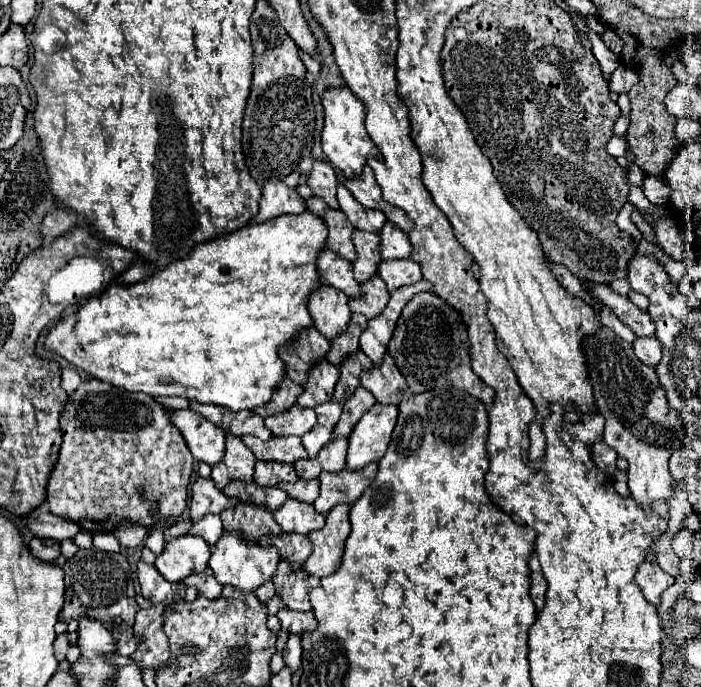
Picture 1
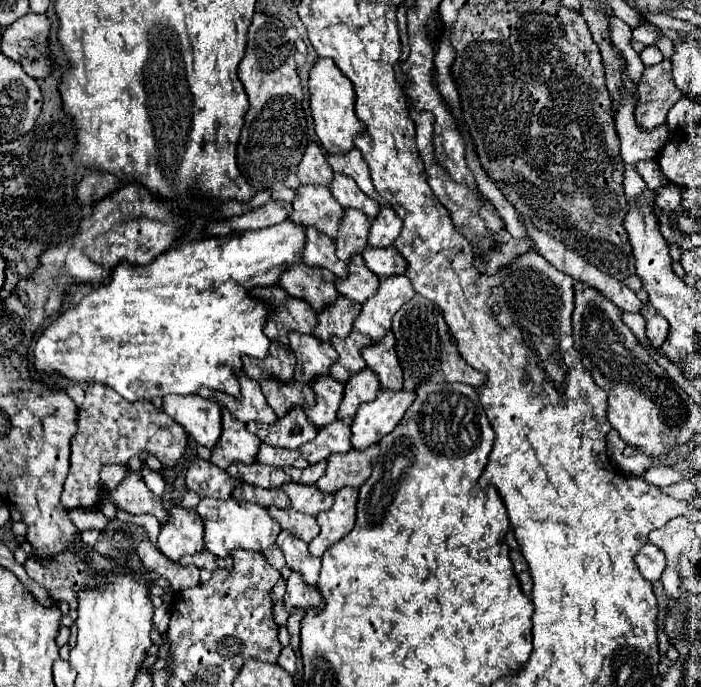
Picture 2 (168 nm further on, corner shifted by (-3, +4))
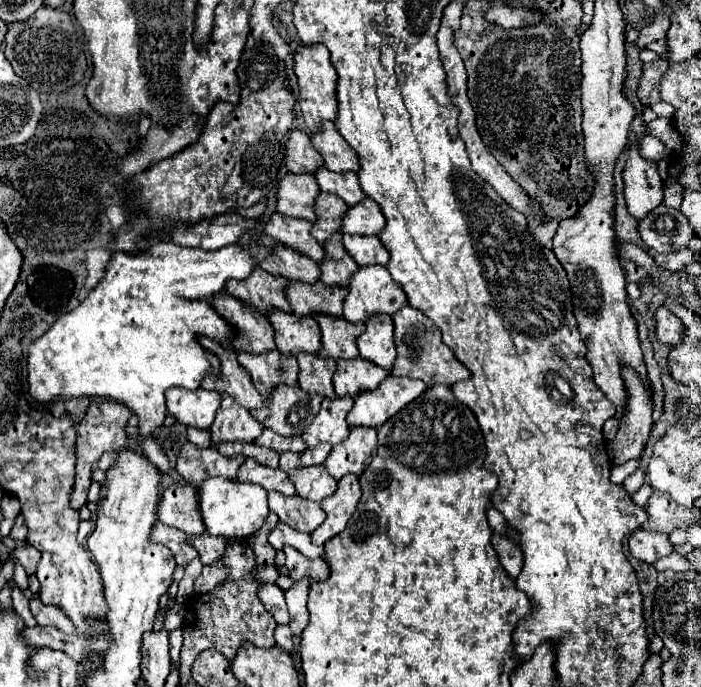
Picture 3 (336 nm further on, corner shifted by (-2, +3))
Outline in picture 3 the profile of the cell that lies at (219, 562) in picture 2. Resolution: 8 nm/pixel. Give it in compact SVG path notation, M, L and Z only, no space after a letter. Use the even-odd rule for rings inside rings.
M204 533L204 535L196 537L196 539L192 539L192 545L196 547L202 565L214 565L224 553L226 539L224 537L208 537Z

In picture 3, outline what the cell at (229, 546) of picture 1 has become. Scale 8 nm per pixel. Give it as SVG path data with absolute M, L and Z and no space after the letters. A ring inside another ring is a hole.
M210 477L198 487L198 509L202 521L206 525L206 533L212 537L226 537L226 539L248 539L264 525L268 517L268 503L266 491L260 485L248 485L230 481L226 477Z

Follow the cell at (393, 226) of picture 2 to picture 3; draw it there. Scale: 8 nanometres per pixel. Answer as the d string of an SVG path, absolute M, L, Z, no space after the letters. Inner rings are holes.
M366 197L362 203L348 209L344 215L344 233L350 235L362 235L362 237L378 237L380 229L384 229L384 215L380 213L380 207L376 201Z

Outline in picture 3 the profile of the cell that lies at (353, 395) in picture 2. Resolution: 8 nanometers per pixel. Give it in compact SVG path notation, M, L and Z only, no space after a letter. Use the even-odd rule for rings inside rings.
M358 357L354 361L338 361L338 369L334 373L334 389L338 397L356 397L362 391L376 389L382 379L386 379L388 371L382 367L368 363Z

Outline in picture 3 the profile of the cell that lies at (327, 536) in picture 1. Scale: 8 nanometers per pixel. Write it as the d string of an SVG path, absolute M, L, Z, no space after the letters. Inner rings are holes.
M344 475L338 481L338 489L334 495L322 501L322 509L326 511L326 521L312 533L312 543L324 545L334 535L344 531L348 519L356 511L356 505L360 501L360 481L356 475Z

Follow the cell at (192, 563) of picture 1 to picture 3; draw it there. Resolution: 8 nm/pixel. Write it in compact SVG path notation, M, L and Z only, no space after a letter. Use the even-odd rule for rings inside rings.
M174 483L162 493L158 507L158 521L182 531L188 539L204 533L202 517L198 513L196 487L188 483Z

